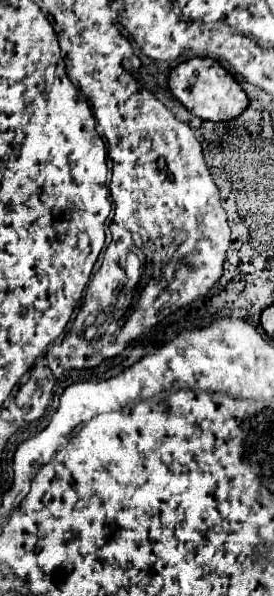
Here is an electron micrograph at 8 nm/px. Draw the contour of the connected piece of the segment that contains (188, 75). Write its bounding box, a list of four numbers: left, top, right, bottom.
[169,59,249,121]

